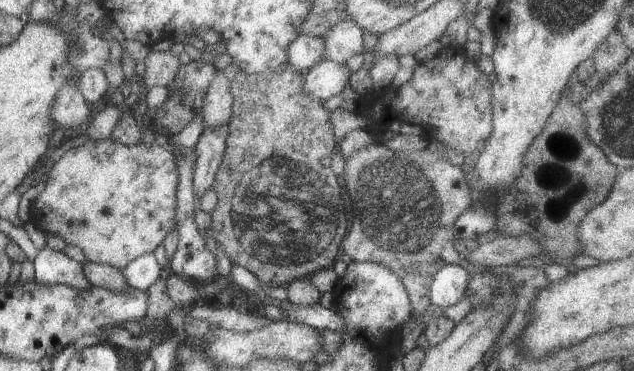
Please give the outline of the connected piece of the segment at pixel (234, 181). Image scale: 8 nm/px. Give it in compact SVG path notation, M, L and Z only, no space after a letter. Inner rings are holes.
M290 64L280 67L278 71L268 71L268 73L260 73L259 75L247 75L244 71L241 71L231 81L232 115L230 115L227 129L222 164L218 169L218 173L216 173L212 187L210 187L220 197L220 203L226 203L228 209L215 208L216 211L213 211L214 225L211 225L210 229L214 233L217 244L220 245L222 251L234 264L242 266L242 247L238 249L238 239L236 239L234 231L228 231L226 225L230 225L230 221L232 221L232 217L230 217L232 203L234 203L234 197L238 197L238 191L234 187L238 187L242 181L246 183L246 171L250 171L252 167L260 167L260 163L270 159L270 157L286 157L286 159L292 159L296 163L304 163L306 167L314 169L322 179L326 179L326 183L330 187L338 189L338 193L343 193L341 179L331 169L335 148L331 113L324 109L321 101L310 99L304 93L304 81L305 78L302 76L301 71Z

